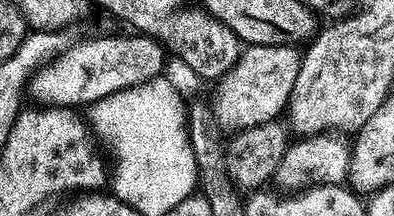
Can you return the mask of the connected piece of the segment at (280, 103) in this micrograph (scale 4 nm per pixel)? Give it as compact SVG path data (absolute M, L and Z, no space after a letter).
M293 43L289 44L251 44L243 47L242 57L236 66L223 76L218 88L218 102L214 104L215 115L221 125L226 124L233 130L241 130L261 123L275 121L287 111L292 86L296 86L296 80L262 80L264 68L268 68L268 62L272 62L268 56L272 54L290 54L295 48Z

